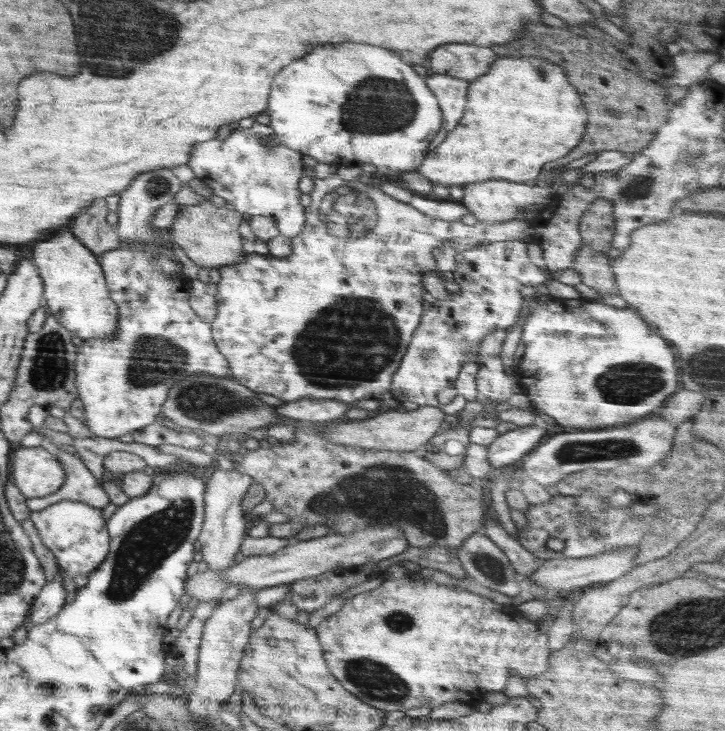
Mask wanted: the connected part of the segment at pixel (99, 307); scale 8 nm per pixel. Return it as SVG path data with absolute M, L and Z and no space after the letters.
M68 227L58 229L50 240L40 242L32 250L31 262L38 268L44 283L43 306L46 311L56 317L58 324L62 324L68 332L78 336L81 340L112 340L118 332L118 307L108 294L103 269L95 254L86 248Z

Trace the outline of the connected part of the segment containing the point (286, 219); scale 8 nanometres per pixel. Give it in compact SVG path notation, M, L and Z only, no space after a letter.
M256 118L252 128L235 126L225 140L211 139L194 146L187 166L194 172L195 178L204 181L214 195L232 204L240 215L273 218L279 234L293 240L302 232L306 222L305 208L299 202L301 191L298 187L304 169L302 154L286 146L267 148L265 143L274 132L270 124L264 125L260 119L258 124Z

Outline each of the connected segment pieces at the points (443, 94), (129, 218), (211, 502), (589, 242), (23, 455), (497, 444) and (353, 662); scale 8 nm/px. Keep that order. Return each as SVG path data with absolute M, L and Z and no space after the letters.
M432 74L425 79L428 88L438 99L442 111L442 129L450 130L458 125L464 115L470 81L462 80L447 74Z
M170 169L152 170L140 174L130 182L126 190L120 193L117 207L118 224L115 231L118 233L120 242L128 250L146 250L152 252L152 258L156 258L153 266L157 267L164 275L178 277L183 272L183 266L173 262L163 253L168 240L167 231L154 231L150 220L159 212L159 209L174 201L176 193L181 190L182 183L174 176Z
M216 469L205 483L204 522L197 540L201 544L202 560L208 564L208 570L224 572L235 564L234 556L238 554L242 541L246 537L242 499L254 485L254 479L246 473L240 473L238 469L231 471Z
M600 198L592 202L579 222L583 244L600 253L610 252L614 232L614 204Z
M15 447L10 462L11 480L27 498L54 494L64 484L64 467L44 447Z
M538 422L532 426L522 426L499 434L494 442L488 445L488 464L494 468L505 468L524 454L532 451L546 434L545 424Z
M408 577L394 580L386 579L372 591L362 592L350 597L348 601L344 602L342 608L339 608L336 614L328 616L326 620L322 620L315 628L330 674L339 681L339 684L346 691L352 693L356 698L362 699L362 702L368 703L368 705L383 710L386 713L392 712L392 710L406 712L407 710L420 706L428 706L432 710L446 703L466 702L466 700L469 703L476 704L476 702L470 702L470 700L483 700L486 692L490 694L494 690L502 690L502 686L506 684L506 678L508 678L510 670L520 672L524 678L542 674L542 670L546 670L548 656L551 654L547 644L547 630L548 627L545 627L539 622L524 619L512 606L496 603L484 596L466 591L466 589L457 586L449 586L447 583L438 581L437 579L415 581Z

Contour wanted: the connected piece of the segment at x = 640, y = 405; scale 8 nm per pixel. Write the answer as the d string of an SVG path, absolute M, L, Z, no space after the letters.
M587 298L577 299L550 299L552 302L540 304L530 318L525 322L521 335L521 342L524 343L524 355L517 361L518 367L515 368L515 374L520 376L523 382L522 392L528 396L533 404L534 409L552 417L558 424L562 426L574 426L574 428L606 428L606 426L616 426L616 424L634 424L638 420L650 416L657 412L656 408L660 408L664 404L664 400L676 392L676 356L670 348L670 344L666 340L662 340L658 334L654 334L632 310L622 310L596 300L589 300Z

